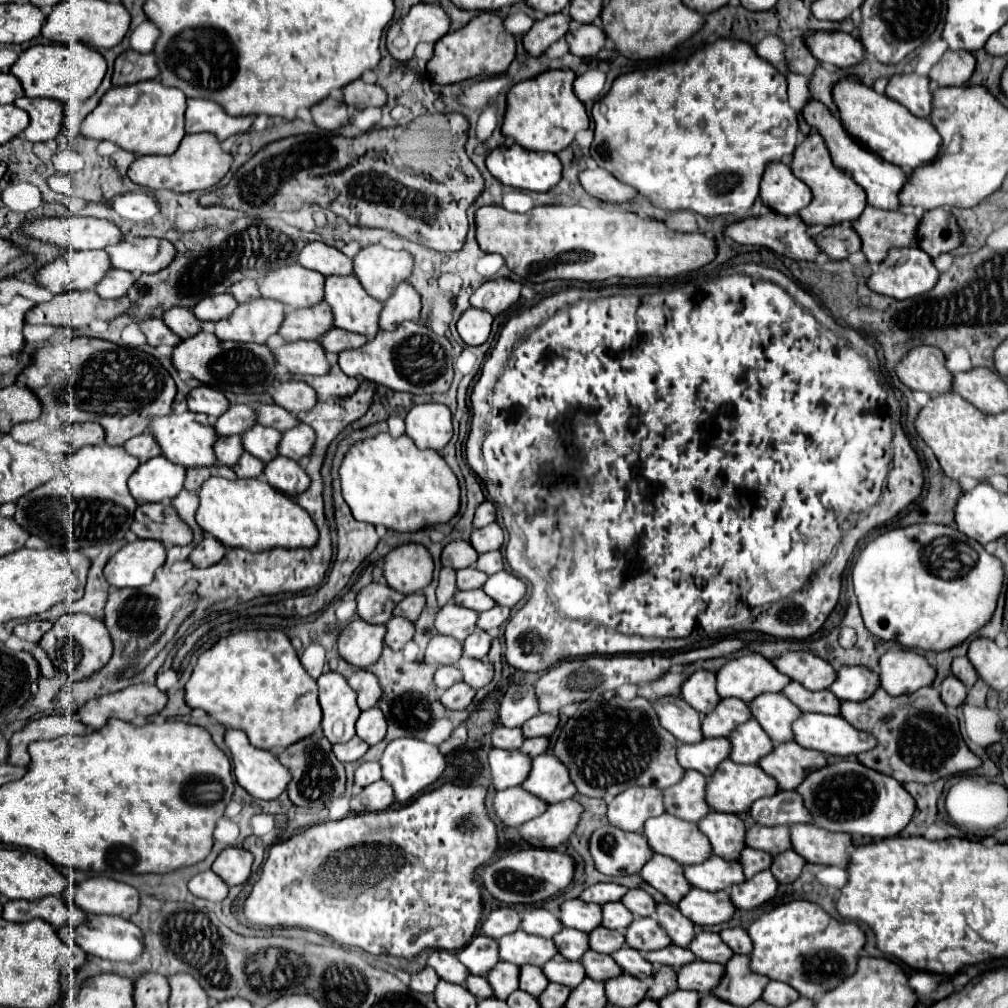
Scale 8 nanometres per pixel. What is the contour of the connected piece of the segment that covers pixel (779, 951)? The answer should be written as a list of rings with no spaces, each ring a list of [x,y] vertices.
[[[791,901],[763,913],[747,929],[753,951],[749,955],[751,971],[795,987],[803,997],[817,999],[821,993],[837,987],[857,965],[857,953],[865,943],[865,933],[855,923],[839,923],[811,901]]]

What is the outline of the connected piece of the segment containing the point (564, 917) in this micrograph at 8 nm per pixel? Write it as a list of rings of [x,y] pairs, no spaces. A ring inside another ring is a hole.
[[[567,899],[561,903],[561,917],[559,921],[563,927],[573,927],[579,931],[593,931],[601,925],[601,905],[585,903],[581,899]]]

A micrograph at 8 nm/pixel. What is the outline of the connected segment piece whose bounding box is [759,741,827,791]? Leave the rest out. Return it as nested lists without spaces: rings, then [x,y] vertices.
[[[795,741],[775,745],[765,759],[759,759],[759,767],[785,791],[793,791],[811,769],[819,769],[821,765],[827,765],[823,753],[805,749]]]

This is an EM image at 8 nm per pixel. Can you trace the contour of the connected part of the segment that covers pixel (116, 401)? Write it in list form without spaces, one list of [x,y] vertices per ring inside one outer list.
[[[73,337],[37,349],[31,357],[31,363],[17,377],[17,383],[25,385],[41,401],[43,411],[39,419],[47,427],[53,429],[61,423],[95,421],[103,425],[105,441],[109,445],[123,445],[127,439],[141,435],[151,417],[169,415],[177,391],[175,381],[153,355],[137,349],[125,349],[115,343],[103,339],[91,339],[91,337]]]

